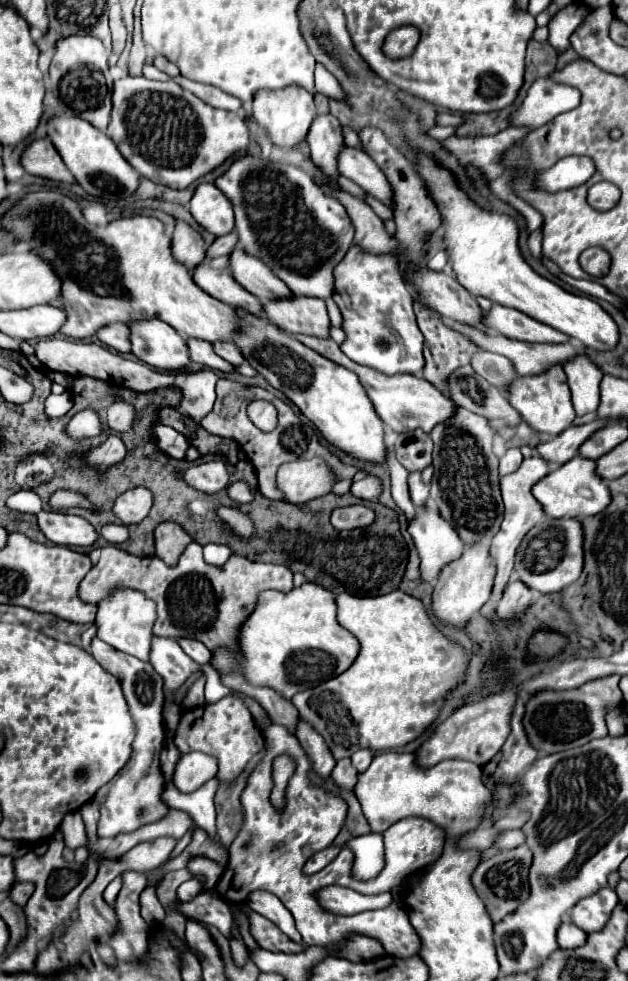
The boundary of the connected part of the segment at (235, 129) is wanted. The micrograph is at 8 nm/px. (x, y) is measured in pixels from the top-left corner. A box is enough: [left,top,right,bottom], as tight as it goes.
[106,77,250,189]

